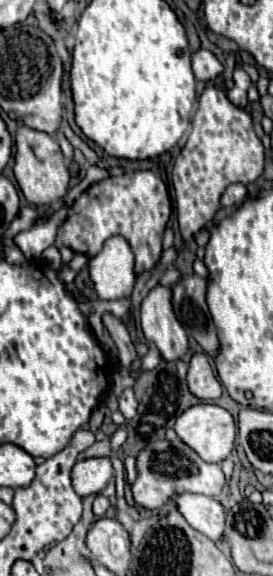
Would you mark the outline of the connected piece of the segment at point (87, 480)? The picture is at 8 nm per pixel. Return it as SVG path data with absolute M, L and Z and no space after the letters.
M88 458L76 462L72 468L72 486L76 494L84 498L90 494L100 494L112 476L114 468L110 458Z

